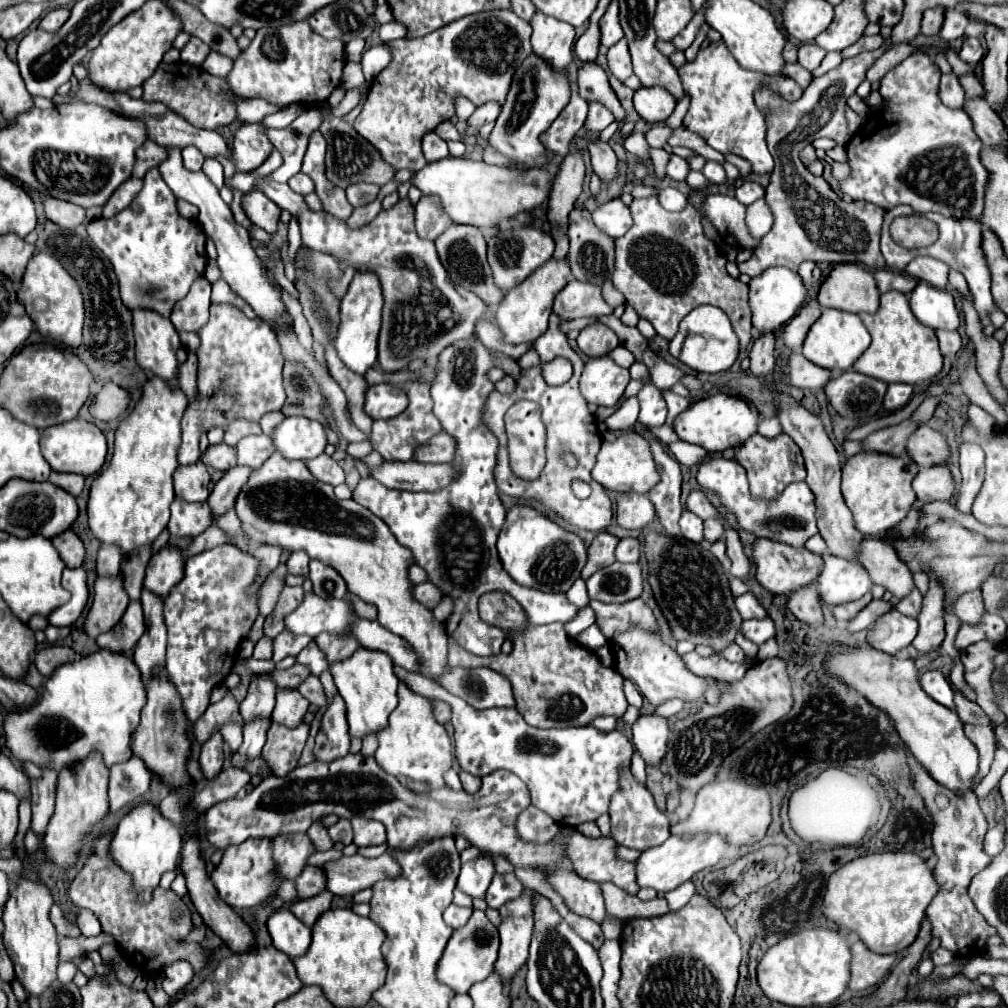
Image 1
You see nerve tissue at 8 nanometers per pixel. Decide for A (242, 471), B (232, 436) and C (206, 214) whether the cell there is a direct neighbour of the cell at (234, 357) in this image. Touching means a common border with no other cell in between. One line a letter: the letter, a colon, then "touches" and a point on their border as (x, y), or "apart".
A: apart
B: touches (241, 419)
C: touches (263, 320)

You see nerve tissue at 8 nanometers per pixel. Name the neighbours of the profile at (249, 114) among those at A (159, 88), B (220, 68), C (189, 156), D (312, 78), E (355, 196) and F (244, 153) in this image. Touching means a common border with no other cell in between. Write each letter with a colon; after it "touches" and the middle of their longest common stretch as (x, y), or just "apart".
A: touches (236, 108)
B: apart
C: apart
D: touches (265, 100)
E: apart
F: touches (251, 122)

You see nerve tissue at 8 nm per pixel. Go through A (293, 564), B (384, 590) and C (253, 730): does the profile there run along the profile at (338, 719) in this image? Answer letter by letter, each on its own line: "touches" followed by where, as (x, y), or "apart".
A: apart
B: apart
C: apart

